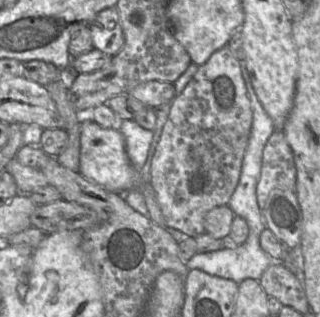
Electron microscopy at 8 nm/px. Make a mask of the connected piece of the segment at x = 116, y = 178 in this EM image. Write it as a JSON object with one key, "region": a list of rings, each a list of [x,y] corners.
{"region":[[[92,120],[82,121],[80,124],[80,166],[78,172],[86,179],[111,192],[126,193],[140,188],[144,195],[149,218],[158,226],[166,227],[165,218],[157,203],[152,186],[150,183],[142,183],[141,172],[137,171],[128,159],[120,130],[103,128]]]}

